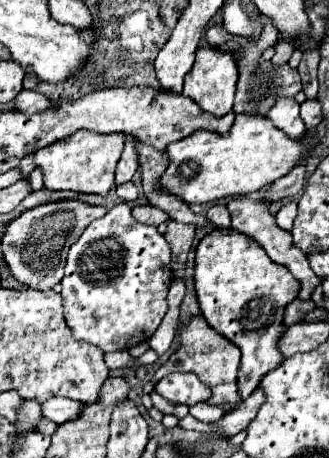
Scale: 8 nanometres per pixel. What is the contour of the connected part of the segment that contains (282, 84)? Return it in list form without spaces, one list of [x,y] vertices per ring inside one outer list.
[[[266,25],[260,39],[250,43],[246,39],[238,39],[242,45],[242,53],[240,53],[240,61],[238,61],[238,71],[240,71],[240,79],[238,79],[238,91],[236,91],[236,99],[234,99],[234,111],[236,113],[258,113],[258,115],[266,115],[268,109],[274,105],[274,101],[278,97],[294,97],[300,89],[300,75],[296,69],[292,69],[290,65],[282,65],[282,67],[272,67],[270,61],[262,63],[260,57],[264,53],[266,47],[272,47],[272,43],[276,43],[278,39],[278,29],[274,29],[274,25]]]

